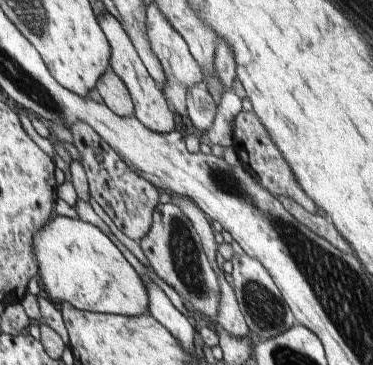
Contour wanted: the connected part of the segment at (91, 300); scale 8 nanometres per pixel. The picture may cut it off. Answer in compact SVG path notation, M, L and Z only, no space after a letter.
M56 215L34 236L34 256L38 262L38 278L43 284L45 294L52 302L67 302L79 311L127 317L136 317L148 311L149 295L145 296L143 284L137 278L135 270L127 264L127 260L111 244L111 240L91 224L82 222L80 219L73 220L73 218Z

